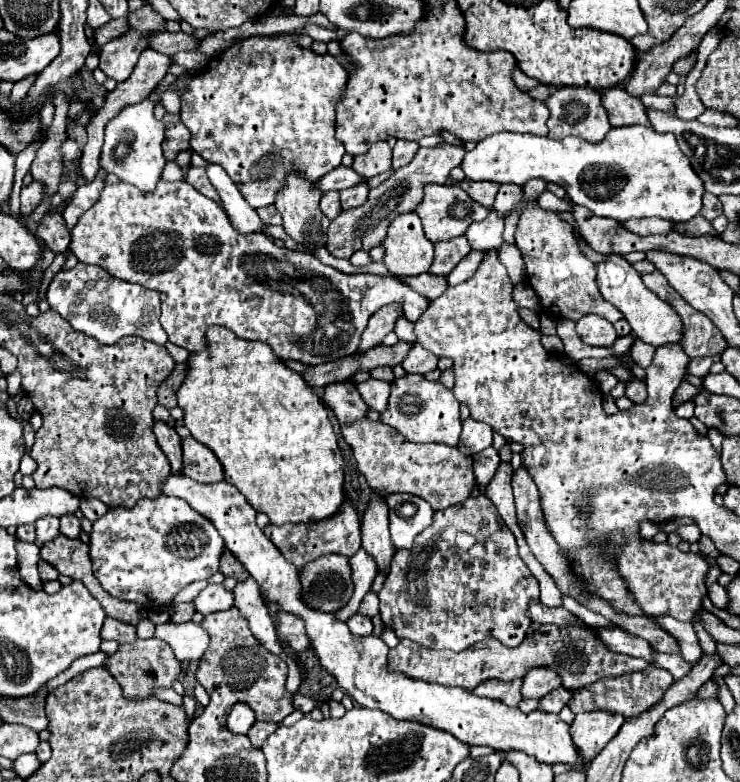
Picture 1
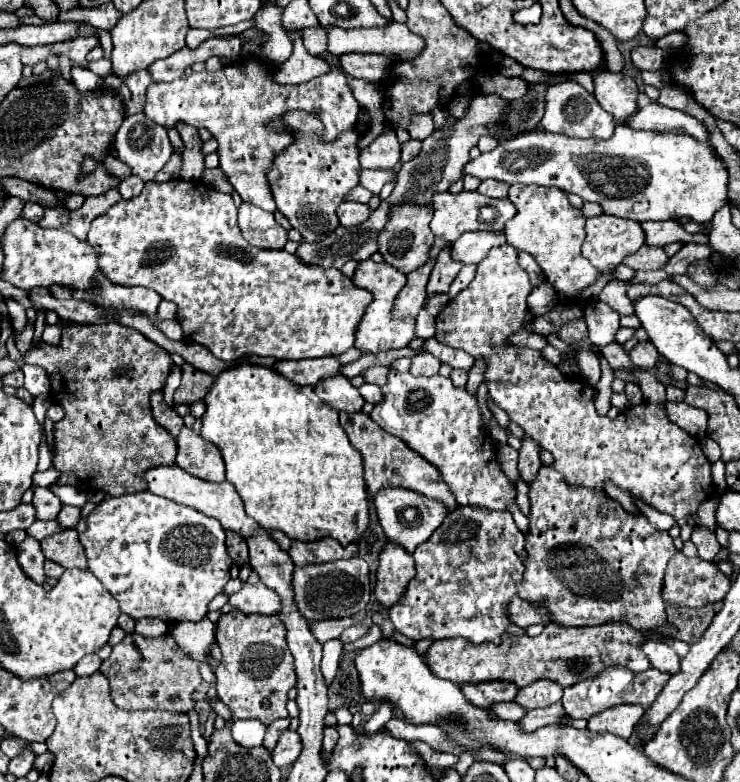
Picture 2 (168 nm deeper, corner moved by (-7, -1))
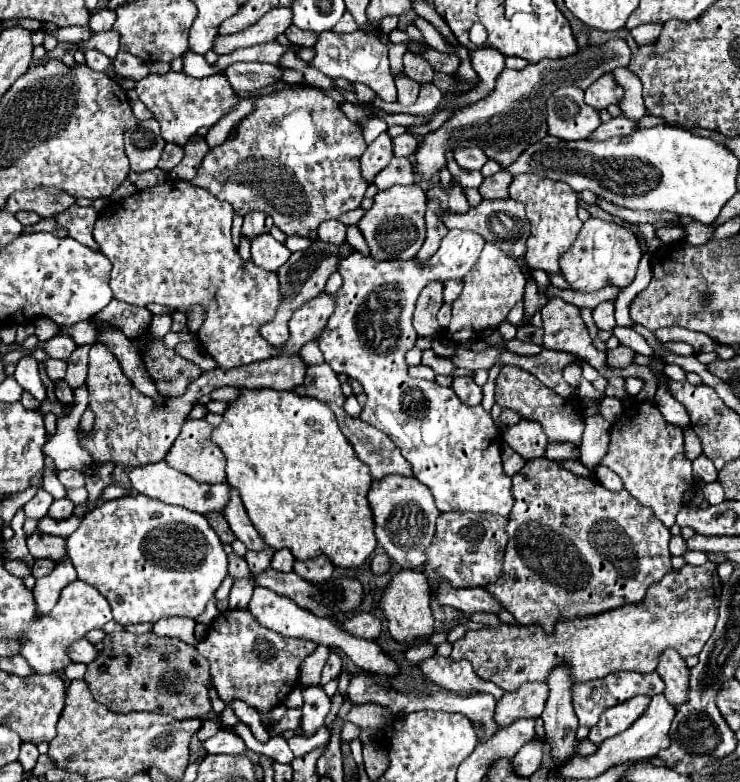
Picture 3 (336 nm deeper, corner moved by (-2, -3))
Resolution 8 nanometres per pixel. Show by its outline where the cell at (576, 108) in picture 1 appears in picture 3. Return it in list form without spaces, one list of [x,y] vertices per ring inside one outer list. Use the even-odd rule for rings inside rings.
[[[563,86],[547,100],[549,134],[561,140],[583,140],[599,124],[599,110],[583,102],[583,90],[577,86]]]

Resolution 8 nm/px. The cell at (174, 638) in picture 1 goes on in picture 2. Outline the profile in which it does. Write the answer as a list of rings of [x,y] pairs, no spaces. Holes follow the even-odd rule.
[[[207,617],[199,622],[175,622],[167,631],[190,658],[198,660],[200,674],[209,685],[216,684],[216,677],[206,662],[206,656],[212,656],[212,646],[216,644],[215,633],[215,624]]]

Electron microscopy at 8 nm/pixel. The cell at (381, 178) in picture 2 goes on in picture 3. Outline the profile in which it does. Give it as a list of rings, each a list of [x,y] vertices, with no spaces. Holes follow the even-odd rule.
[[[395,158],[389,162],[389,166],[379,172],[373,180],[373,184],[379,186],[379,190],[387,190],[395,184],[413,184],[415,182],[415,166],[413,166],[413,160],[411,158]]]

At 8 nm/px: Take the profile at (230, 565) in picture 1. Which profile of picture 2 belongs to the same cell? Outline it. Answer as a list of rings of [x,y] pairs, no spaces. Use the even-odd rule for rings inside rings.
[[[226,532],[226,546],[228,546],[228,554],[236,566],[248,564],[250,556],[248,556],[246,540],[240,540],[240,536],[236,536],[234,532]]]

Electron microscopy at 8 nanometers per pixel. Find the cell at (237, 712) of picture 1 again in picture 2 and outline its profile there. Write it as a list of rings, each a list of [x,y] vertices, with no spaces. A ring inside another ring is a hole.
[[[256,718],[236,720],[232,724],[232,738],[236,742],[240,742],[244,748],[260,746],[262,740],[264,740],[264,732],[266,732],[266,726],[260,720],[256,720]]]

